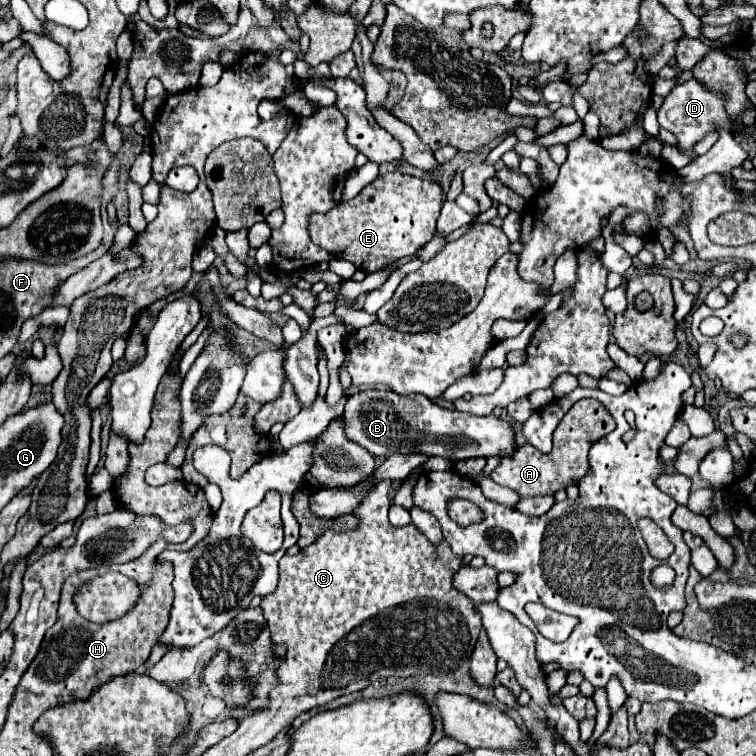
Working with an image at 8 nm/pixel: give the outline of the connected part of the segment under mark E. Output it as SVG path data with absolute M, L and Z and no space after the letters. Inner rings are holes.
M387 172L367 184L353 200L339 202L325 214L309 220L311 240L335 258L349 260L357 270L373 274L395 260L415 254L435 236L439 210L443 206L443 188L429 178L417 178L405 172Z

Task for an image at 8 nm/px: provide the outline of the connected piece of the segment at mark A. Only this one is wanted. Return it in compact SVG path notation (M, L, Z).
M583 398L577 401L559 422L553 436L553 450L549 454L539 452L531 444L517 446L513 454L501 460L501 464L493 470L491 478L495 478L497 484L515 490L521 498L549 496L557 490L565 490L571 484L577 486L579 480L589 472L587 456L590 446L615 428L615 421L599 401Z

